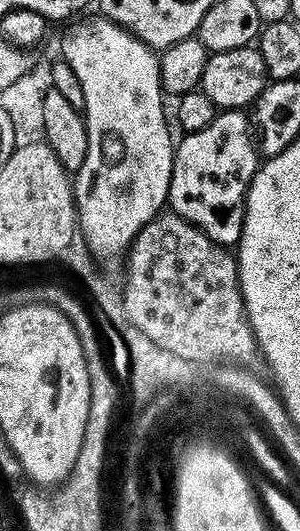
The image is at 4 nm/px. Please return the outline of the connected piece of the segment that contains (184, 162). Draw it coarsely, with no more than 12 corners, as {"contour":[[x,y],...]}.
{"contour":[[246,110],[175,148],[169,207],[238,248],[261,151]]}

